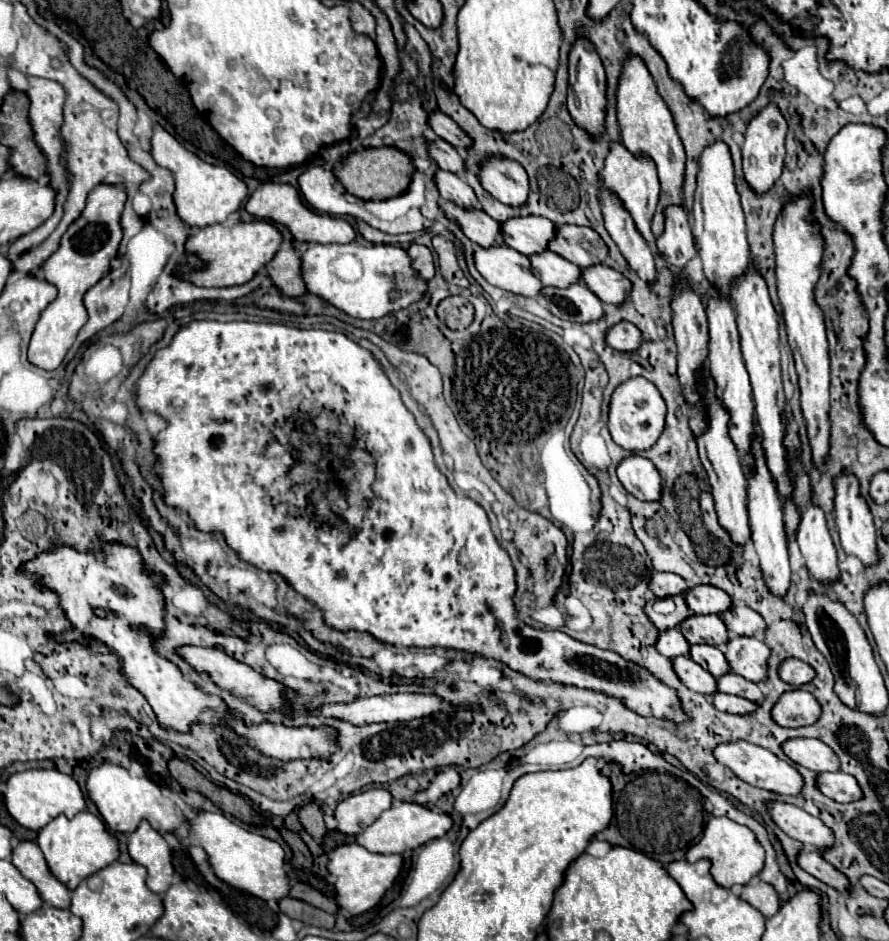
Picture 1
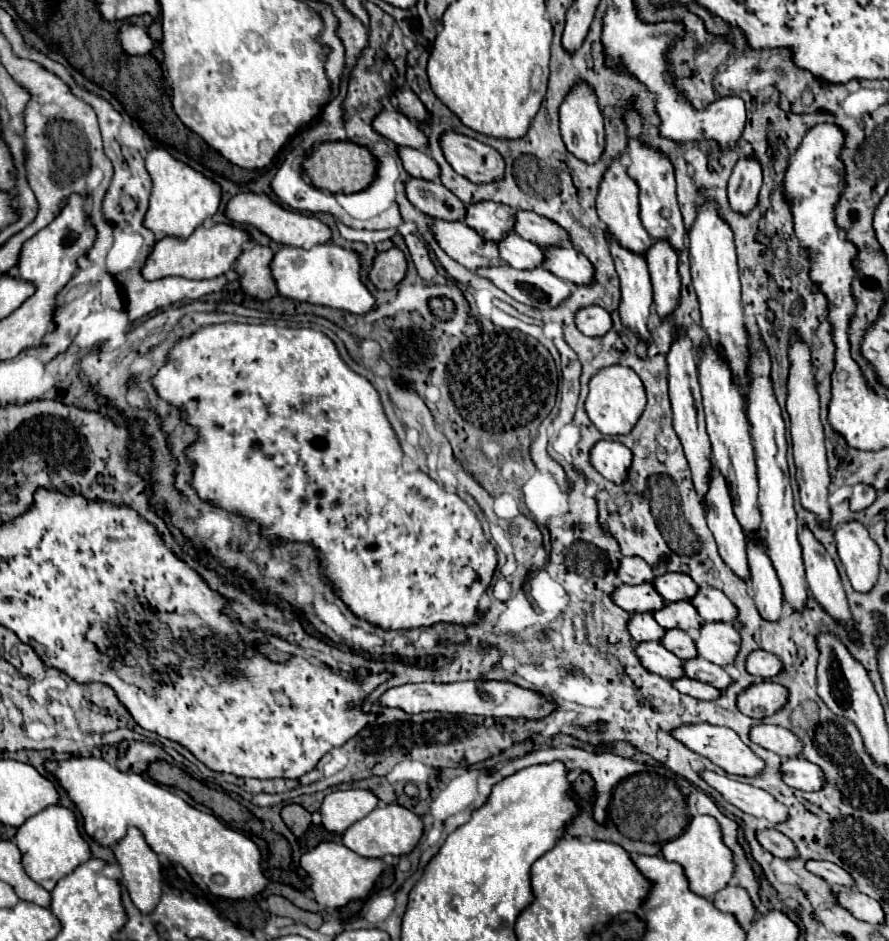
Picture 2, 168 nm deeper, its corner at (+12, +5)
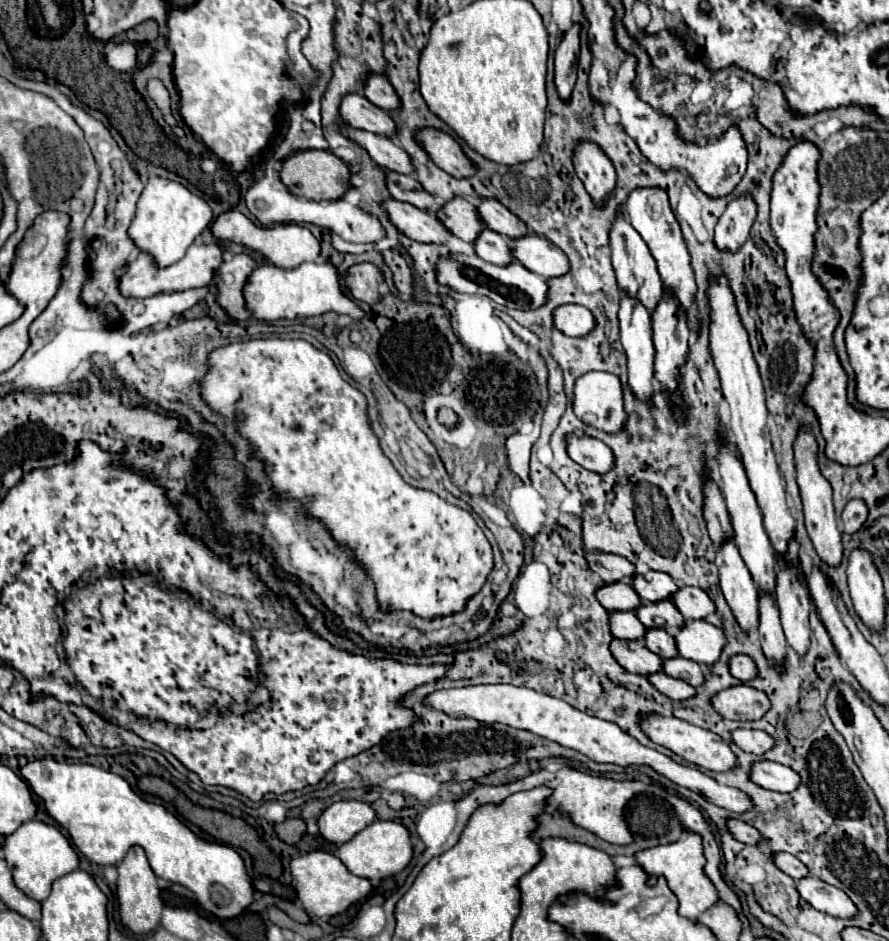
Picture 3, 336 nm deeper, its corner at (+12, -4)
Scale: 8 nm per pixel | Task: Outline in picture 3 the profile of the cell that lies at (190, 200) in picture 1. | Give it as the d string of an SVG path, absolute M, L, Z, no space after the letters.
M152 175L140 195L138 211L128 229L128 235L142 251L154 255L160 267L168 267L184 257L186 249L194 243L196 235L200 235L210 225L212 217L212 209L202 197L190 193L178 181L168 181Z

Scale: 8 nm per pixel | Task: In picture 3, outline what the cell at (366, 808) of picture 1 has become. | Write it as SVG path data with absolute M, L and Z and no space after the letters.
M338 801L320 815L318 827L326 841L342 845L374 819L376 811L364 801Z

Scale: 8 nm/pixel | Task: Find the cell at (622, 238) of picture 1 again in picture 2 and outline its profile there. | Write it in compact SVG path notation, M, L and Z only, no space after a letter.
M610 236L608 240L610 240L610 250L612 250L614 264L616 264L616 272L620 278L620 292L622 292L622 300L618 308L620 320L638 338L644 338L644 342L648 342L652 284L650 284L646 260L644 256L618 246Z

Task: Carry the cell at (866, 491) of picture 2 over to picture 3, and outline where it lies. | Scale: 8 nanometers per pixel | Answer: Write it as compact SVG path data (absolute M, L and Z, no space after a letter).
M852 499L846 507L844 507L844 513L842 513L842 531L844 533L856 533L864 521L868 517L868 507L862 499Z

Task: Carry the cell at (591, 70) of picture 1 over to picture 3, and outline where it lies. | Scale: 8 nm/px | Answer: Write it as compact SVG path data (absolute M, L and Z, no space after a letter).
M580 141L574 147L576 175L596 203L602 203L616 185L616 171L608 155L594 141Z

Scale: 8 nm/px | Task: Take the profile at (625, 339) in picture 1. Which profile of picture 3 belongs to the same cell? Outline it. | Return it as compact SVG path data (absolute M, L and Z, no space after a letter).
M562 305L554 311L554 325L570 337L584 337L588 335L594 325L596 319L594 315L582 307L582 305Z

